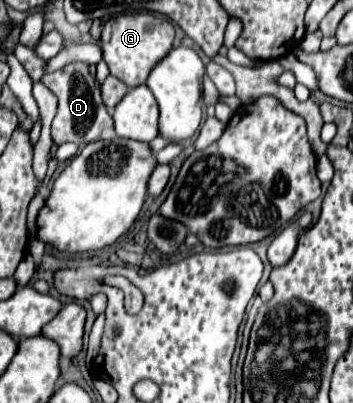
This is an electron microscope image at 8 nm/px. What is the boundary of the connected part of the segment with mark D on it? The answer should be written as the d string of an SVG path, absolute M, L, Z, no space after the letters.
M70 63L62 71L44 75L42 83L48 85L50 91L56 91L58 97L58 113L52 121L52 139L54 143L66 143L74 141L76 145L86 145L92 143L100 137L100 131L104 127L112 127L112 115L108 113L102 95L100 95L100 85L96 83L96 69L88 69L86 63Z

